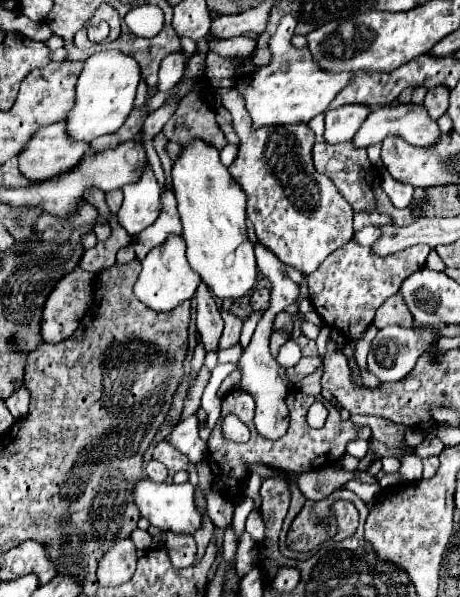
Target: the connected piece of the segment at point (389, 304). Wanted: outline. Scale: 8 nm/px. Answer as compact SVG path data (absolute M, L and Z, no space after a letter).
M400 293L388 297L388 301L384 301L376 309L374 325L378 327L378 323L386 323L386 325L390 323L390 325L400 325L400 327L408 327L408 329L428 329L430 333L438 333L438 327L414 327L414 319L412 319L408 307L404 305Z

